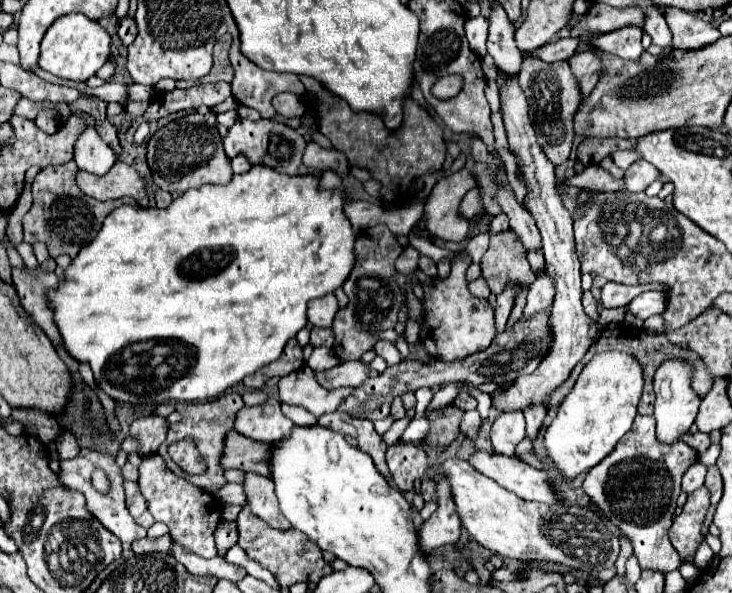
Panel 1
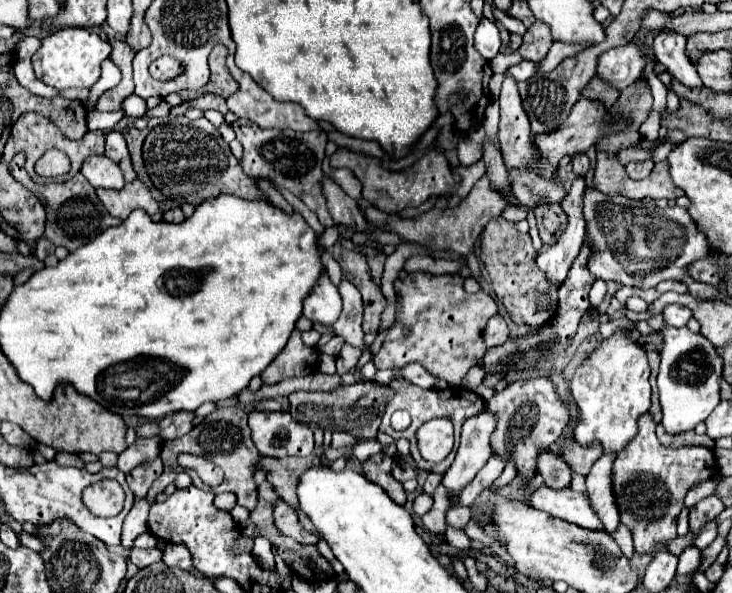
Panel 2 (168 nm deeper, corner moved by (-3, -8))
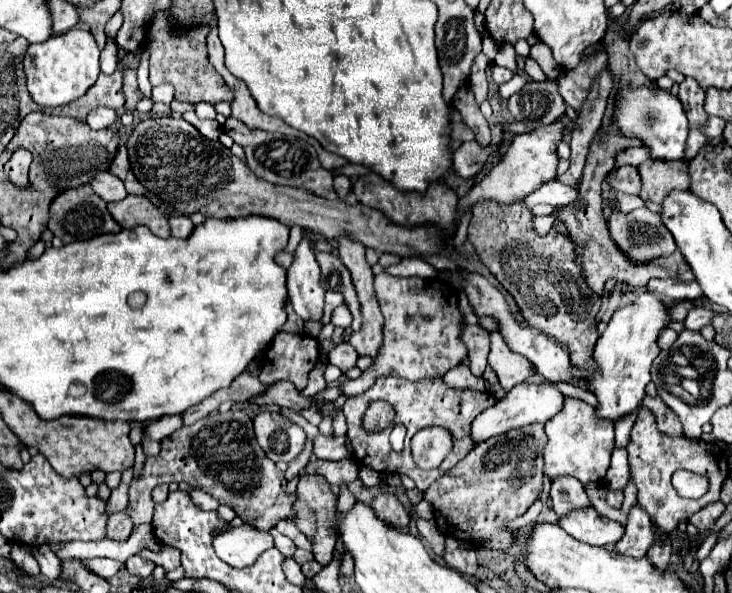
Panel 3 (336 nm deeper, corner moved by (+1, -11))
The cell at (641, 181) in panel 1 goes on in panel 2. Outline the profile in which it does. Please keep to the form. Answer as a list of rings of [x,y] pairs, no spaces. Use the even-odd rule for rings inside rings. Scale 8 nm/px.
[[[631,161],[625,165],[625,171],[631,179],[645,179],[653,169],[653,161]]]

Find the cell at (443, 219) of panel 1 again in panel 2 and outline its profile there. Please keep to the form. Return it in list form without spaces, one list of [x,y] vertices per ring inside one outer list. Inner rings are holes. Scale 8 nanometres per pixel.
[[[407,273],[395,283],[399,297],[397,319],[383,339],[379,353],[373,357],[377,369],[401,369],[409,363],[421,363],[431,375],[459,387],[465,373],[477,365],[487,351],[483,329],[497,313],[497,303],[483,291],[469,295],[463,289],[461,275]]]

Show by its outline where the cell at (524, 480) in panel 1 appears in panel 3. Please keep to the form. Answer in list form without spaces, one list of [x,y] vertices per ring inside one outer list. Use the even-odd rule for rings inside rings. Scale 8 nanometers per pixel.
[[[577,508],[569,514],[561,516],[557,524],[571,534],[573,538],[593,544],[593,546],[611,546],[617,540],[621,540],[625,528],[619,522],[613,522],[605,516],[601,516],[595,508]]]

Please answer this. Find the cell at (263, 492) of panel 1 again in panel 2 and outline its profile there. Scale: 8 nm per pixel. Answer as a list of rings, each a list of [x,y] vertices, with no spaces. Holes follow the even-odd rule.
[[[283,499],[277,501],[273,515],[275,515],[275,527],[277,527],[283,535],[289,535],[289,537],[293,537],[295,541],[305,543],[305,545],[315,545],[315,543],[319,543],[319,537],[315,537],[313,533],[309,533],[309,531],[305,531],[305,529],[301,527],[297,513],[295,513]]]

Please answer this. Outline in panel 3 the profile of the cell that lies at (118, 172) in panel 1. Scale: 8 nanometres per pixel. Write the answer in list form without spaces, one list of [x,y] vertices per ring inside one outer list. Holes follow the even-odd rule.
[[[127,194],[127,198],[107,204],[107,210],[121,224],[121,228],[133,228],[137,224],[145,224],[153,234],[161,238],[167,238],[171,234],[167,218],[145,196]]]

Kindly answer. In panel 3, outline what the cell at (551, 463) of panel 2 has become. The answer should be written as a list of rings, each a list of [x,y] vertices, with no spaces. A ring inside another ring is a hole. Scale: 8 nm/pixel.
[[[561,476],[559,480],[555,478],[551,482],[551,502],[553,502],[553,510],[555,514],[563,516],[565,512],[573,510],[573,508],[585,508],[591,506],[583,484],[571,476]]]

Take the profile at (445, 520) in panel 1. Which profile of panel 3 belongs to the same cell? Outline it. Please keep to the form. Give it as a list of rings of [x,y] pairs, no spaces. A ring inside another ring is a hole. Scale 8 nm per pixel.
[[[517,384],[503,400],[499,400],[495,406],[487,408],[485,412],[481,412],[473,420],[473,424],[471,424],[471,440],[473,440],[473,444],[479,444],[479,442],[489,440],[491,436],[499,436],[499,434],[503,434],[507,430],[521,428],[525,424],[533,424],[533,422],[545,424],[549,418],[553,418],[561,410],[561,398],[563,398],[563,394],[557,388],[549,386],[549,384],[543,384],[543,386]]]

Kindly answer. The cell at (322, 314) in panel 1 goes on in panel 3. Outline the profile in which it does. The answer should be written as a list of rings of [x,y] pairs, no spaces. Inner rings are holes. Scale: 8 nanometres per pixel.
[[[307,240],[297,246],[297,256],[287,270],[287,288],[293,310],[303,320],[321,320],[325,290],[321,286],[321,270]]]

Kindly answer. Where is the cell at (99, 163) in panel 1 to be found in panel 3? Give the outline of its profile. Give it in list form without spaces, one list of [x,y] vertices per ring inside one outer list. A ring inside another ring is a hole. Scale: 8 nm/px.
[[[107,170],[99,172],[95,178],[91,178],[89,184],[95,190],[95,194],[99,194],[105,202],[117,202],[117,200],[123,200],[127,196],[123,182]]]

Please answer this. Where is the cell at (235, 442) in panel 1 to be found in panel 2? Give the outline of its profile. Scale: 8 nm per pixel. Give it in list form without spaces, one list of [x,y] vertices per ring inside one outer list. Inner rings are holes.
[[[309,455],[309,457],[283,457],[283,459],[265,457],[265,459],[261,461],[261,465],[263,465],[261,469],[269,469],[267,479],[275,485],[277,495],[279,495],[287,505],[291,505],[291,507],[297,511],[299,523],[301,523],[307,531],[319,535],[317,529],[313,529],[313,523],[309,521],[309,517],[305,517],[305,513],[301,513],[301,509],[299,509],[299,505],[297,505],[297,493],[295,493],[295,489],[297,489],[297,481],[301,479],[301,473],[303,473],[305,469],[311,469],[313,465],[329,465],[329,463],[327,463],[325,459],[321,459],[321,457]]]

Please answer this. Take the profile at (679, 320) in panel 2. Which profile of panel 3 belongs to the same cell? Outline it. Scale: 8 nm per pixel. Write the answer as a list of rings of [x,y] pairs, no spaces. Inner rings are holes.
[[[693,306],[693,308],[687,312],[683,324],[685,324],[687,330],[699,330],[701,326],[711,324],[711,318],[713,318],[713,312],[711,312],[711,310],[701,308],[701,306]]]

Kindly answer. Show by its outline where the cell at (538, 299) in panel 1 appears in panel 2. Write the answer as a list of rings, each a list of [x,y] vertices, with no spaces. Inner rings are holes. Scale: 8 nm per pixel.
[[[577,177],[571,183],[571,191],[561,203],[561,209],[565,211],[565,215],[569,215],[569,225],[565,227],[565,233],[561,233],[557,243],[547,247],[537,257],[539,269],[545,271],[551,281],[557,281],[557,283],[565,281],[569,267],[583,245],[585,219],[581,217],[581,197],[585,197],[585,189],[587,189],[587,183],[583,177]]]

